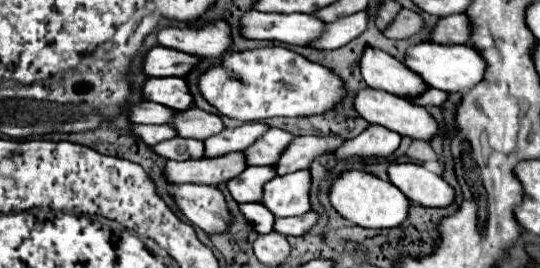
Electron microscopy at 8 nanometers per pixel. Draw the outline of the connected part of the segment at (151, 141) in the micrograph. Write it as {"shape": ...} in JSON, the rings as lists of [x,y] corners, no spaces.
{"shape":[[[133,125],[133,137],[137,137],[139,141],[143,141],[145,145],[157,145],[159,141],[171,139],[177,133],[173,133],[171,125]]]}

